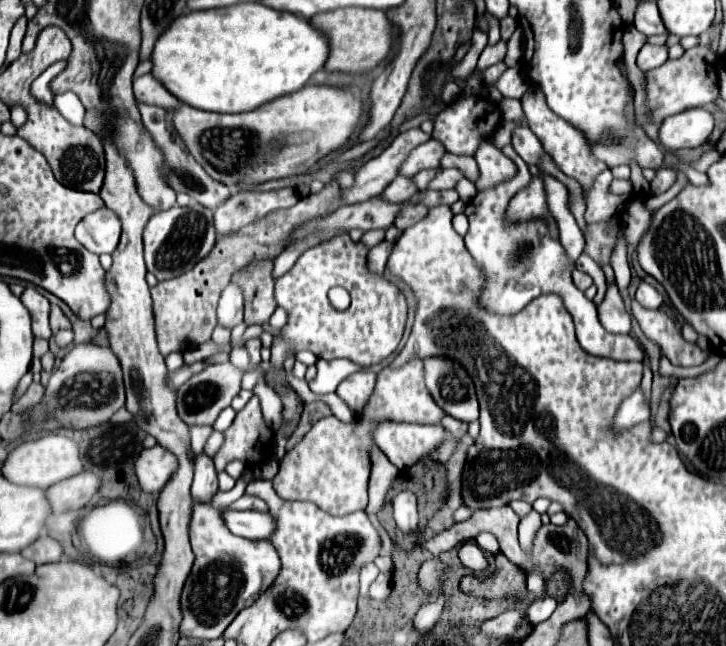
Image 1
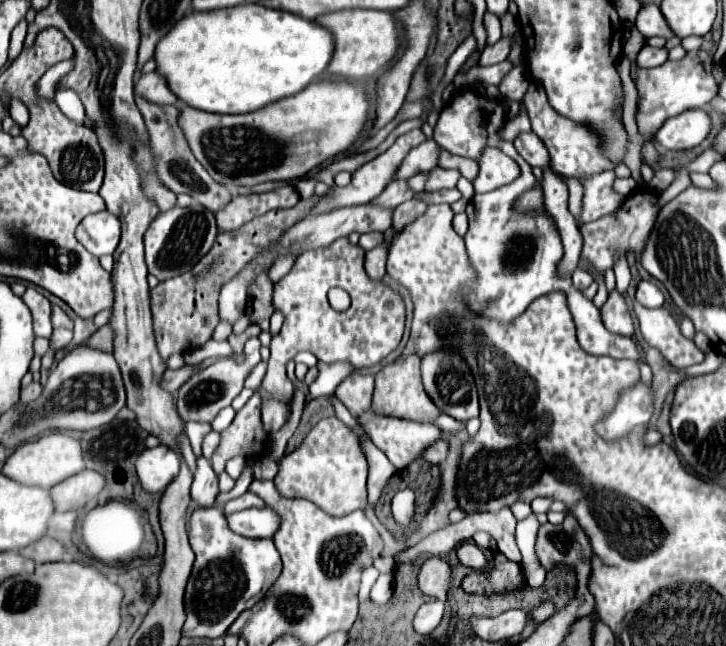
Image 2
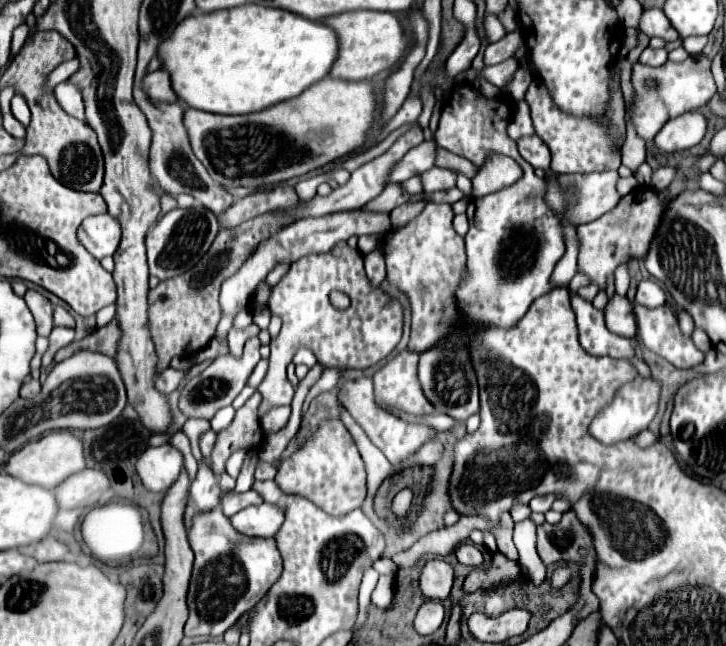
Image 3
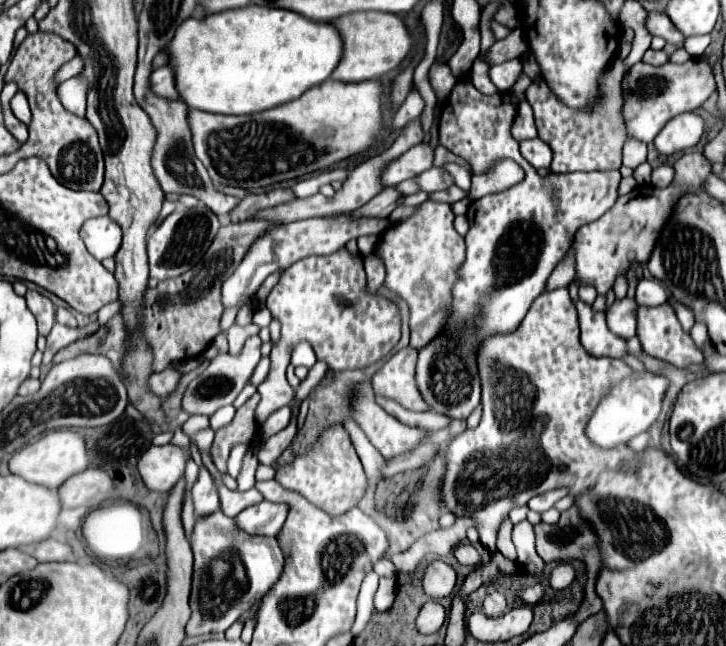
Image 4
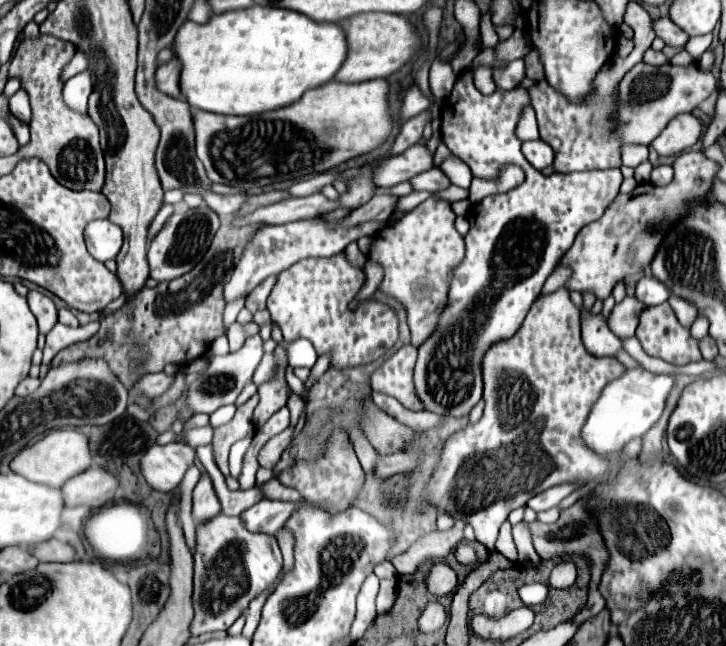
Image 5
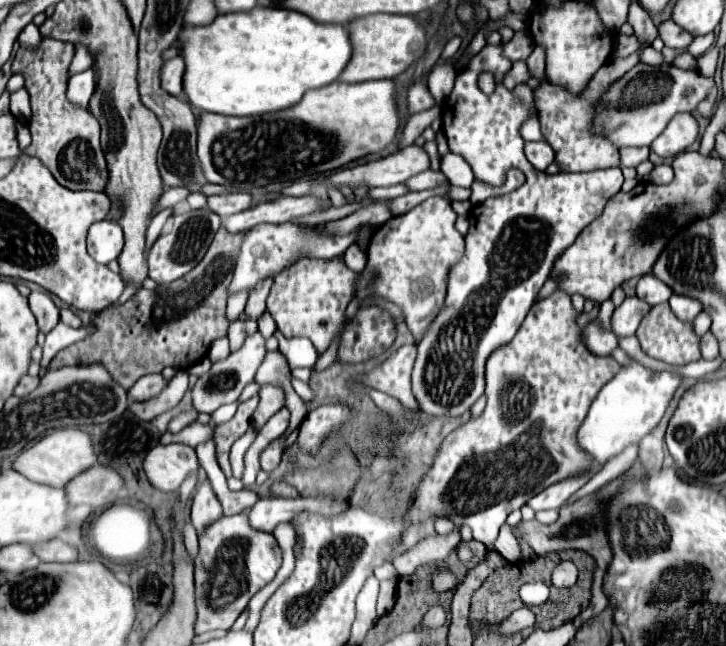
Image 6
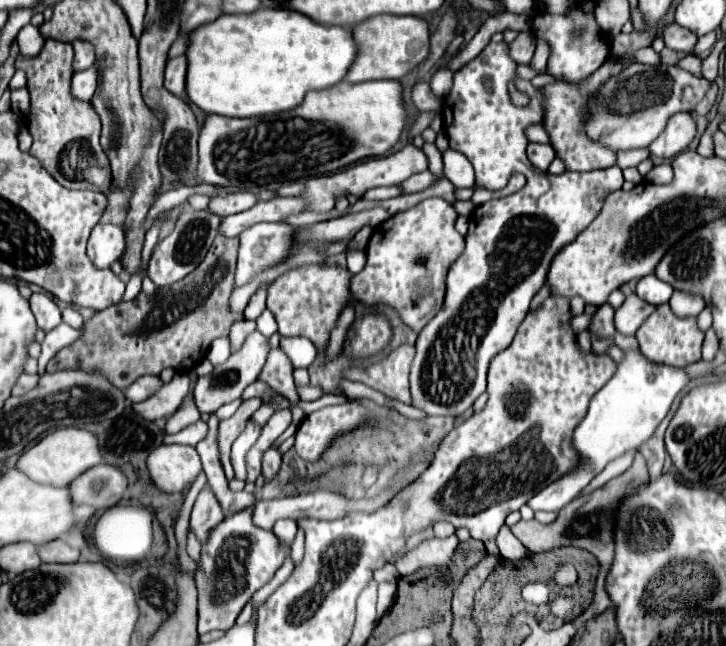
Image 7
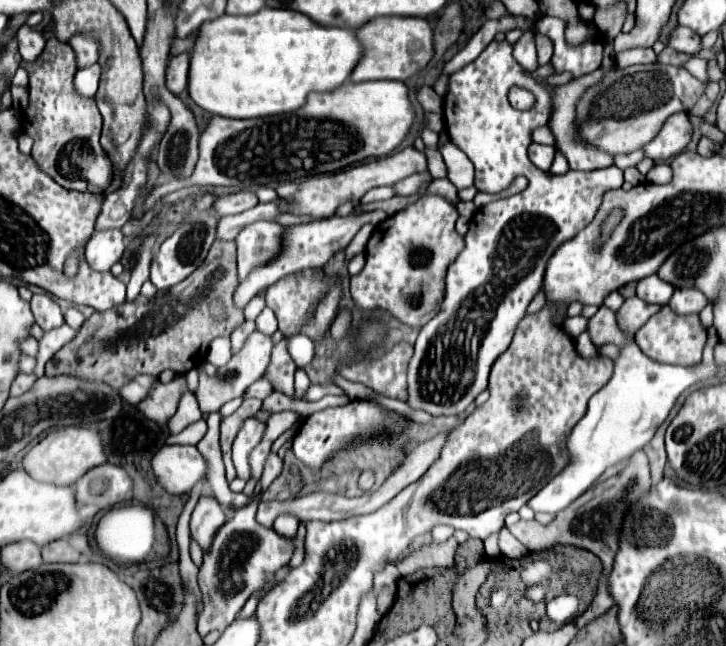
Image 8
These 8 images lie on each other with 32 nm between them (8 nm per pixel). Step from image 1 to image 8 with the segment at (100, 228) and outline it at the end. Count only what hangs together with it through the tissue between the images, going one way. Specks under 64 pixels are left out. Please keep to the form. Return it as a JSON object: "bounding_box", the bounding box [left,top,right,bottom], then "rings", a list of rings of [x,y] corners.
{"bounding_box":[86,230,126,272],"rings":[[[122,230],[94,232],[86,244],[86,258],[94,270],[106,272],[110,270],[112,264],[120,262],[124,250],[126,250],[126,244],[124,244]]]}

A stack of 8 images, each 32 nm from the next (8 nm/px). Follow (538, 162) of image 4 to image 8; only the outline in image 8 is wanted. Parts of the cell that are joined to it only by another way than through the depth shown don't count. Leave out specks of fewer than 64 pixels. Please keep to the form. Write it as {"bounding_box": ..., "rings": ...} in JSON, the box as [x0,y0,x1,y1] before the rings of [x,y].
{"bounding_box":[528,144,556,170],"rings":[[[530,144],[528,146],[528,158],[540,170],[548,170],[552,166],[554,154],[556,154],[554,146],[542,146],[542,144]]]}

